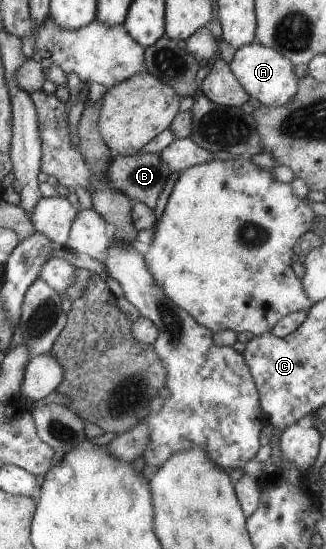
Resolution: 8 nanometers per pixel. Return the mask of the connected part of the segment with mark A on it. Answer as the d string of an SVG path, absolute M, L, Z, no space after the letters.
M254 41L240 47L230 62L231 71L241 83L243 89L263 105L271 107L279 107L287 103L297 93L300 79L294 72L294 67L289 59L283 57L275 49Z

